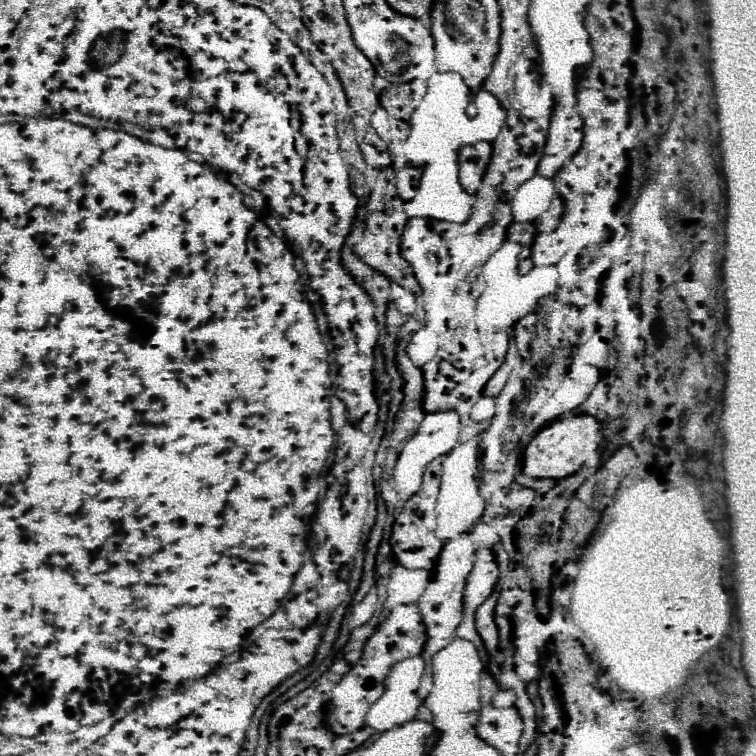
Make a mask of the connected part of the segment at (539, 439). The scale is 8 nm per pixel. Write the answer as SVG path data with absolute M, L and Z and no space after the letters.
M587 414L561 418L561 420L547 424L525 448L521 470L533 478L555 478L555 480L575 474L581 466L597 460L599 430L601 430L599 418L587 416Z

